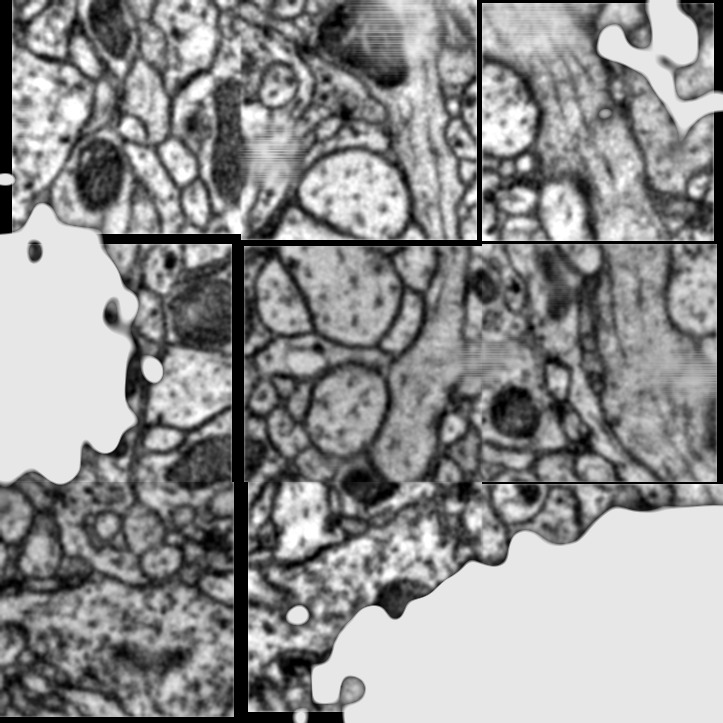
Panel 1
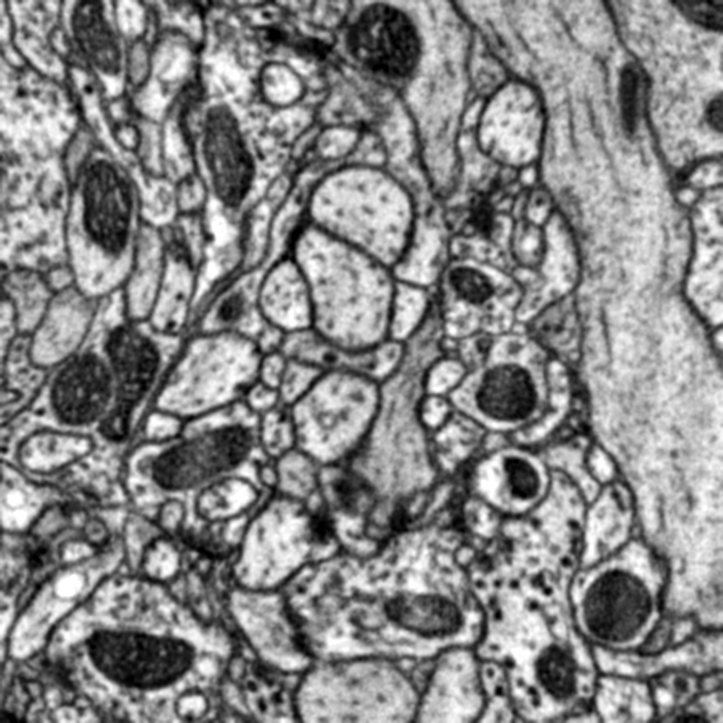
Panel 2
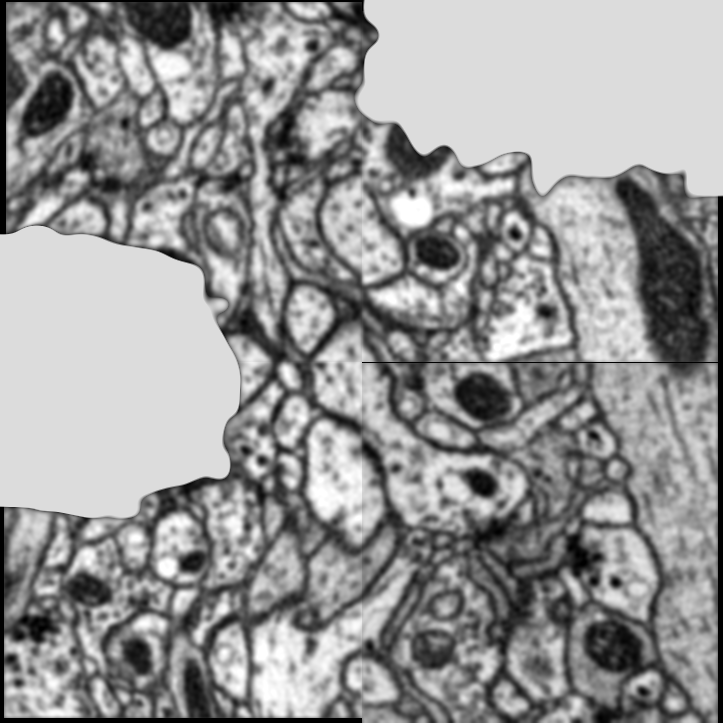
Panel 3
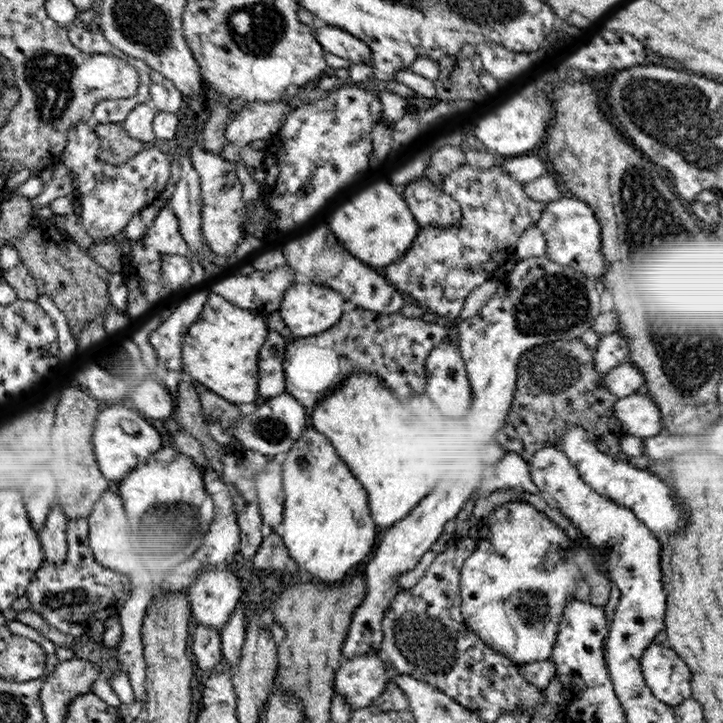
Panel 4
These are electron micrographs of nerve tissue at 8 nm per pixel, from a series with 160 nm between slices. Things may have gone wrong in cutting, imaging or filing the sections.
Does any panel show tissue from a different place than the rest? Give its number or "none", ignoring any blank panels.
none

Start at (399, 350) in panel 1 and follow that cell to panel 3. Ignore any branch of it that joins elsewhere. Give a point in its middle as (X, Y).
(411, 302)

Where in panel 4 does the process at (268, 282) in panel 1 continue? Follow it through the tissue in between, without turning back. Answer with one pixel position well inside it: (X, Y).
(308, 310)

